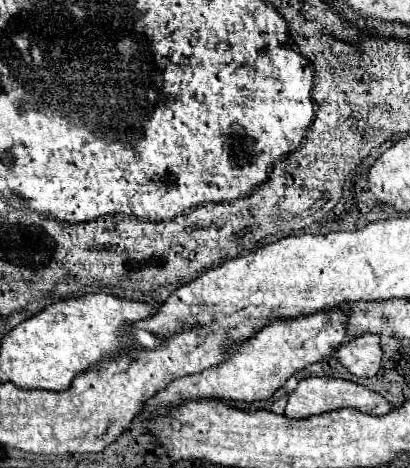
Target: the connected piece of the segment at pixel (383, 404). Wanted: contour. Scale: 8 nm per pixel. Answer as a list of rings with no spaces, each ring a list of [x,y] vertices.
[[[305,378],[297,384],[293,394],[289,394],[285,416],[299,420],[299,418],[309,418],[309,416],[341,410],[341,408],[357,408],[365,414],[371,414],[371,412],[389,412],[389,410],[393,410],[393,404],[387,402],[381,394],[377,394],[373,390],[367,390],[365,386],[359,386],[359,384],[349,382],[349,380],[341,380],[341,378]]]

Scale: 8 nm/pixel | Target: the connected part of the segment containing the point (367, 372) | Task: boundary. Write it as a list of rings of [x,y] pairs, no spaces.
[[[365,334],[337,350],[337,360],[357,378],[373,378],[381,364],[379,338]]]

